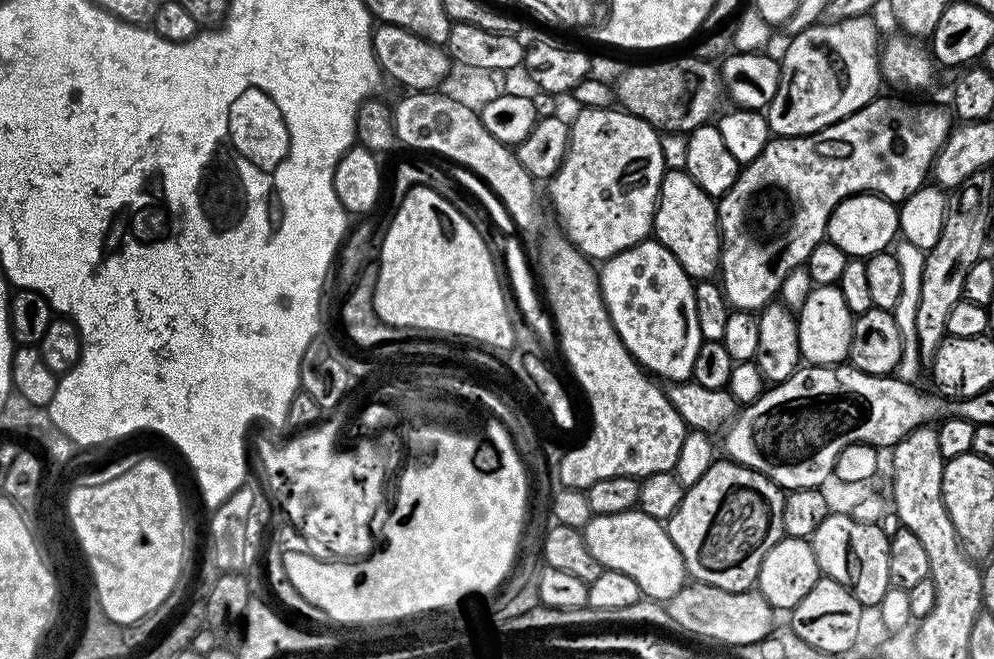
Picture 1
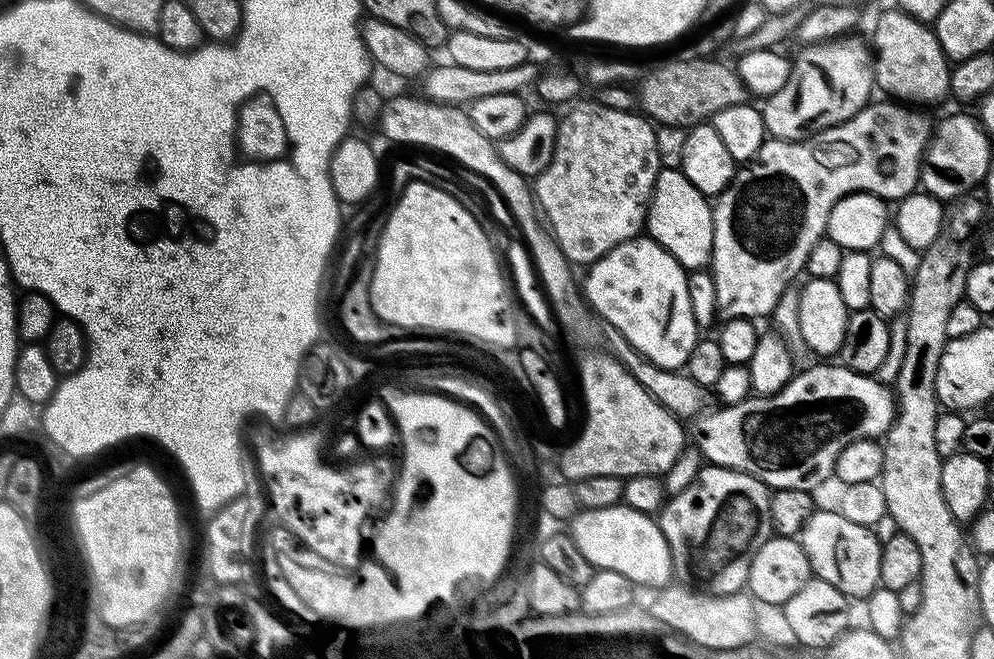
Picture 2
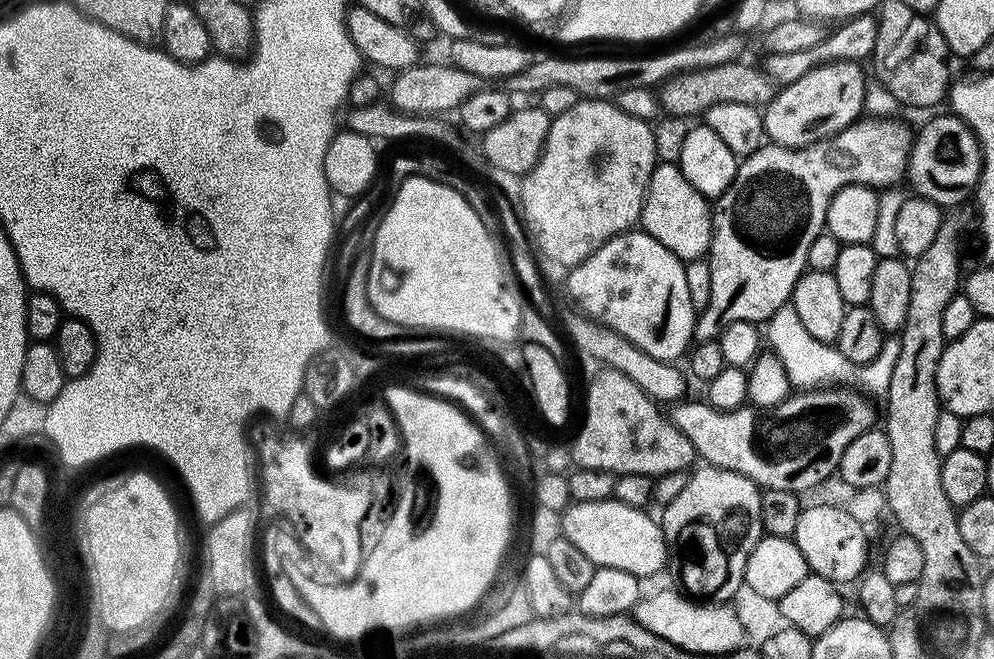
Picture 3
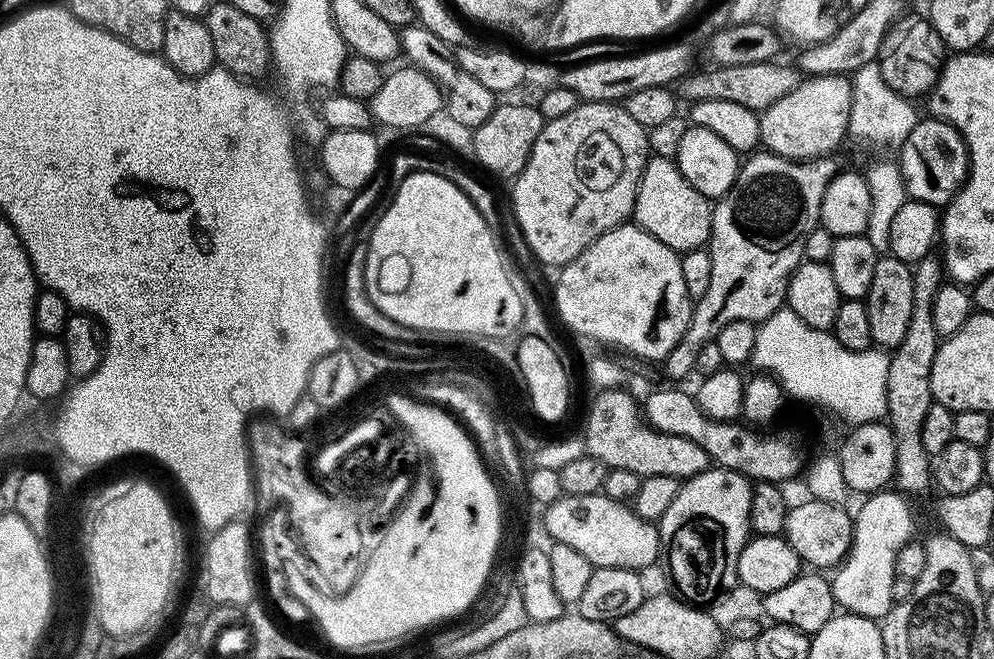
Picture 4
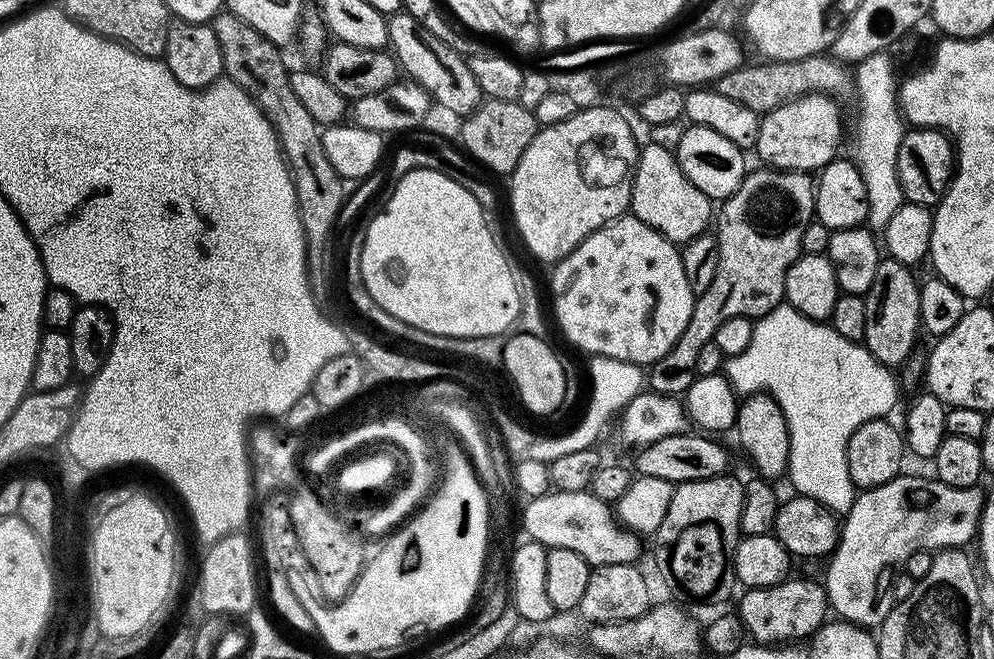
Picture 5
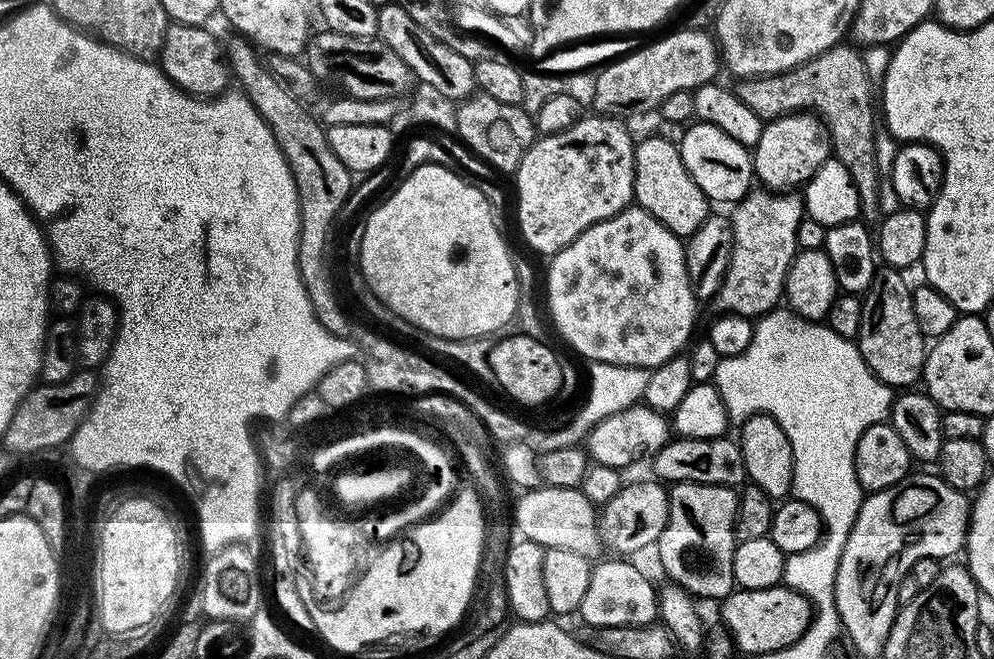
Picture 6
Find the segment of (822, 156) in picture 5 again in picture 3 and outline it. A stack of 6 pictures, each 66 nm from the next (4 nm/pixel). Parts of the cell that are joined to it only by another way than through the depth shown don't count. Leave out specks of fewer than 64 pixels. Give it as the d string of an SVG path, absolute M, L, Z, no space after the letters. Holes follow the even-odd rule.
M833 60L831 64L820 64L814 70L802 74L796 82L790 82L781 87L771 102L764 105L764 135L769 141L783 148L804 148L819 140L829 140L836 136L843 128L850 127L861 119L865 111L864 91L866 77L859 63L850 60Z

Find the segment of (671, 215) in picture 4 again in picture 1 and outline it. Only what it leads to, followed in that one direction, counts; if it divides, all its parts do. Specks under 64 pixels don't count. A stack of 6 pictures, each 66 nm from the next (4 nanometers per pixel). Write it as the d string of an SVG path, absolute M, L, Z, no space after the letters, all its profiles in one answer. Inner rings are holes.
M665 171L652 227L655 239L666 246L666 250L670 250L674 258L678 258L678 262L693 281L699 282L717 275L722 251L718 204L687 171Z

